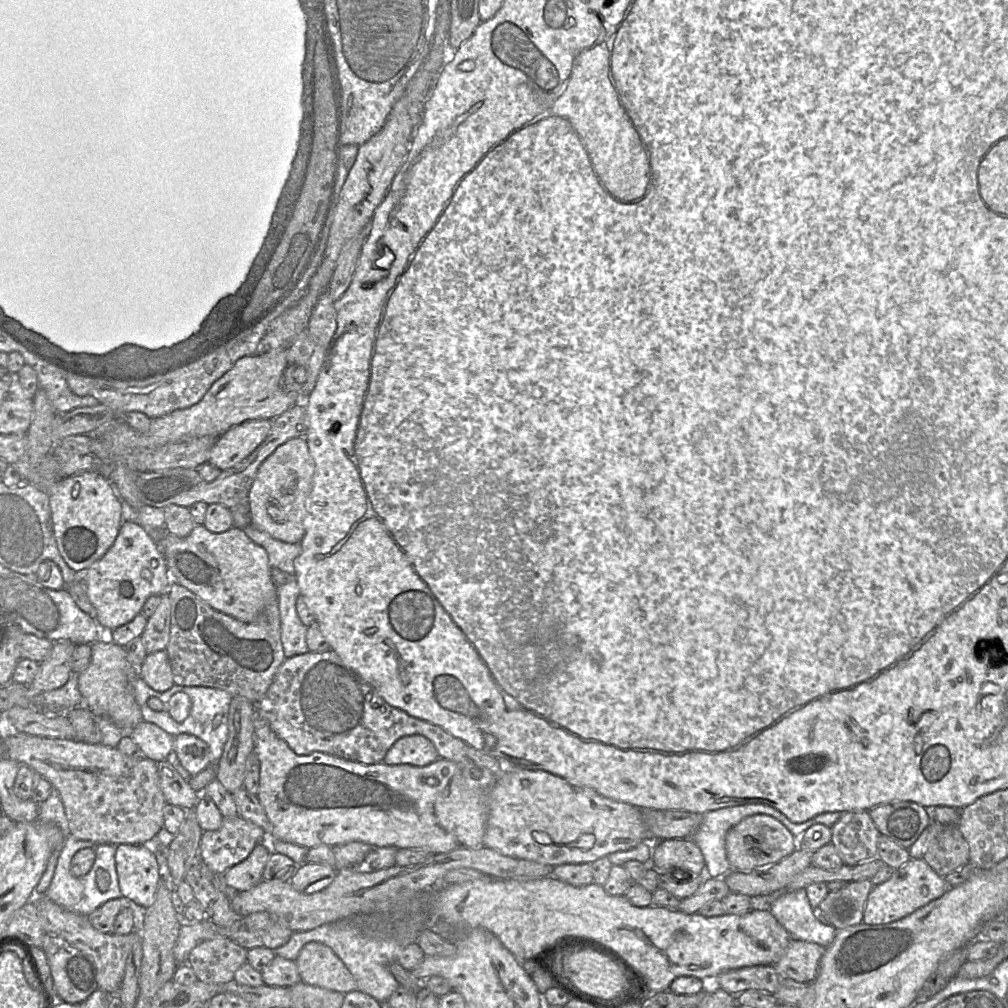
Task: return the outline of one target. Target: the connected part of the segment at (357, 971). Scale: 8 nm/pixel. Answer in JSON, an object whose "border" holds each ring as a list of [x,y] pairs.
{"border":[[[349,919],[324,924],[309,931],[293,932],[289,941],[274,950],[275,955],[296,961],[301,949],[309,942],[319,942],[330,947],[351,972],[357,983],[357,990],[364,992],[379,1003],[387,1001],[392,993],[400,986],[388,970],[391,962],[397,958],[403,946],[395,939],[380,939],[361,932],[356,926],[349,924]]]}

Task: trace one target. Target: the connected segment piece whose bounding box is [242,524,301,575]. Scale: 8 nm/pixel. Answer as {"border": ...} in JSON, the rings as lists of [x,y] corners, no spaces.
{"border":[[[253,524],[244,527],[242,530],[253,542],[265,549],[271,569],[280,569],[290,575],[294,574],[294,560],[301,552],[300,543],[287,543],[277,540]]]}

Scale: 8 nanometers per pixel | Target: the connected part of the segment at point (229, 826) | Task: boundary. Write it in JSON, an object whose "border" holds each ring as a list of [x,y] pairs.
{"border":[[[241,816],[223,818],[221,827],[216,831],[203,831],[200,839],[199,854],[207,868],[218,875],[245,860],[259,843],[266,841],[264,830],[243,819]]]}

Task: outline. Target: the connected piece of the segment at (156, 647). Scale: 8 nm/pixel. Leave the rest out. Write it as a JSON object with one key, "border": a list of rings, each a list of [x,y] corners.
{"border":[[[169,594],[160,595],[161,601],[147,620],[141,635],[147,654],[166,650],[170,638],[171,603]]]}

